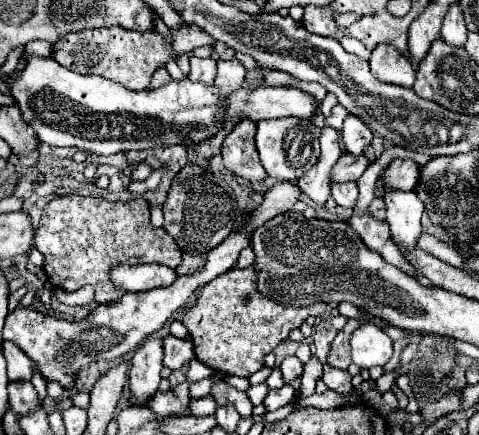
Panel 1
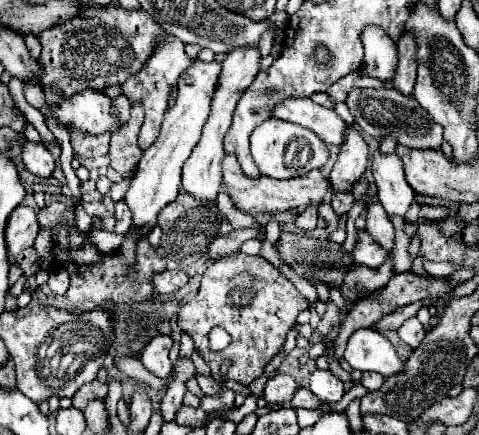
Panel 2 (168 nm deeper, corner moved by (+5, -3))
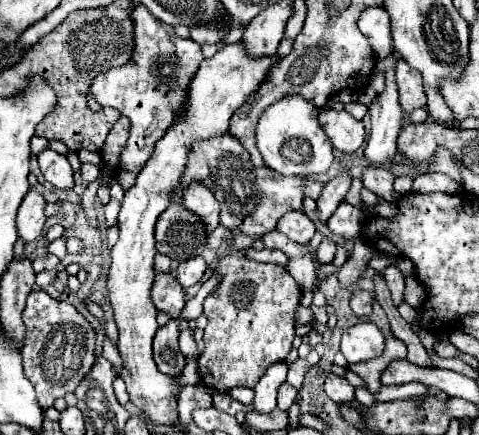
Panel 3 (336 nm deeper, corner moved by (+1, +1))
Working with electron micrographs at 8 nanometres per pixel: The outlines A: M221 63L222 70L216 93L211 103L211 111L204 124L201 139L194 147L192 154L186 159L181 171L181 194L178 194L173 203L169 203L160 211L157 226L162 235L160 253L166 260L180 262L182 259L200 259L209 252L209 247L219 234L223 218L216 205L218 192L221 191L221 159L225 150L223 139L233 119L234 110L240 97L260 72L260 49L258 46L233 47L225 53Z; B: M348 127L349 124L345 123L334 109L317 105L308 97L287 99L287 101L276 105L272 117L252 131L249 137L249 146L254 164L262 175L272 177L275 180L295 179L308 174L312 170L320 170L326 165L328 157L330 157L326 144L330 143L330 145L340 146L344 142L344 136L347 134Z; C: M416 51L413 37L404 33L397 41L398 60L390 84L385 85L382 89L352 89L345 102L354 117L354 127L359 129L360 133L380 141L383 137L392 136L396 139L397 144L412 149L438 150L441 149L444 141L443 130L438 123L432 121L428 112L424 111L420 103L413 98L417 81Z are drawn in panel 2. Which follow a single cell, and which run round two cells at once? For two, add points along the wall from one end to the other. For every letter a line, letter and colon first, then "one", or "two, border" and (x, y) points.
A: two, border (182, 191), (189, 193), (201, 203), (212, 202), (215, 204)
B: two, border (272, 116), (303, 126), (327, 143)
C: two, border (388, 84), (403, 94), (412, 97)

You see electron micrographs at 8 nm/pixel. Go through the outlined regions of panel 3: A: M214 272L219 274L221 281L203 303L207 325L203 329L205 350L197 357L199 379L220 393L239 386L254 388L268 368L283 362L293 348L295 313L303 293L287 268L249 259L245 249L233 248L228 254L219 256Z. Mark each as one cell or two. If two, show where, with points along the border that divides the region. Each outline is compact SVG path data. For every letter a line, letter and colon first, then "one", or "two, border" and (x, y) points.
A: one

